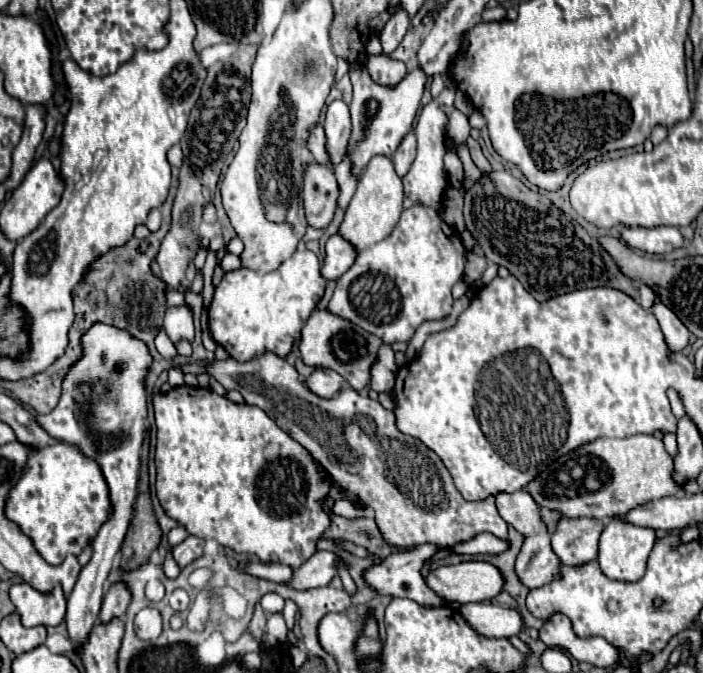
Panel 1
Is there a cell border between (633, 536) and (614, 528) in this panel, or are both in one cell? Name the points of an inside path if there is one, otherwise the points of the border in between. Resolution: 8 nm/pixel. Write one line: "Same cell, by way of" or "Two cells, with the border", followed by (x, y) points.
Same cell, by way of (624, 530)

